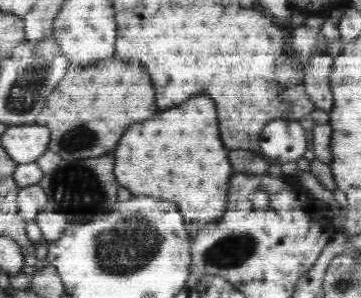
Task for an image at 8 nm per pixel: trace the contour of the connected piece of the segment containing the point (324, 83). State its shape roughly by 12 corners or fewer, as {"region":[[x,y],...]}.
{"region":[[315,52],[304,68],[304,88],[316,108],[330,113],[334,58]]}

